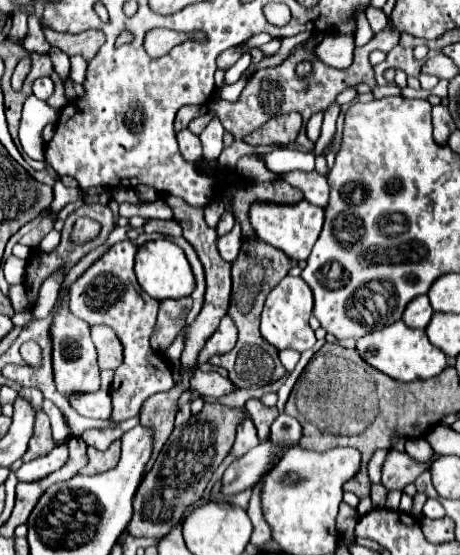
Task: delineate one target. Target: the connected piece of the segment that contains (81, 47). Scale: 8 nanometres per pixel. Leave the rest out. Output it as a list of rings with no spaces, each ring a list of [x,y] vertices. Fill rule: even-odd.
[[[44,30],[46,34],[46,40],[52,44],[52,46],[58,46],[62,52],[66,52],[68,56],[74,56],[74,54],[82,54],[86,60],[92,60],[98,52],[98,48],[104,44],[106,36],[102,30],[88,30],[86,34],[76,34],[76,36],[70,36],[70,34],[56,34],[52,30]]]

